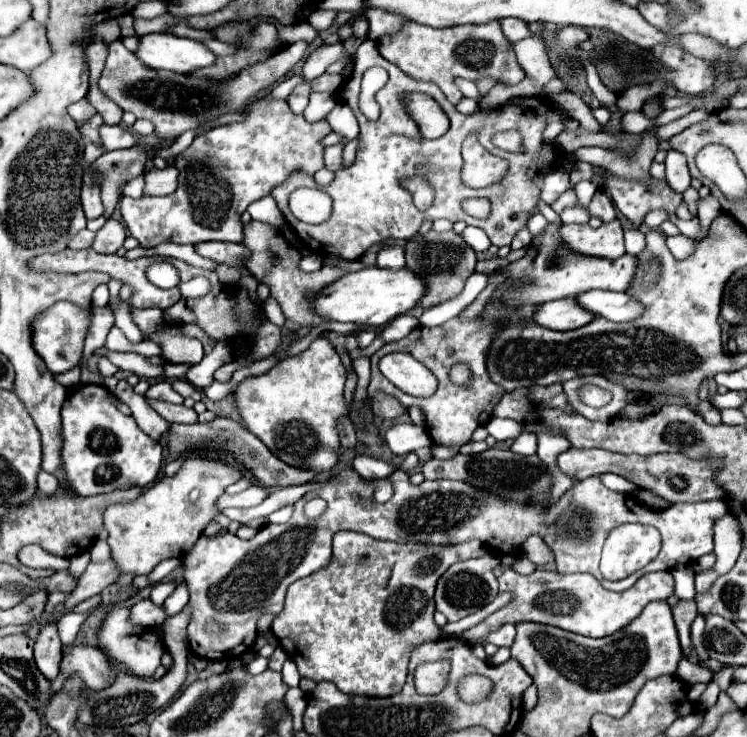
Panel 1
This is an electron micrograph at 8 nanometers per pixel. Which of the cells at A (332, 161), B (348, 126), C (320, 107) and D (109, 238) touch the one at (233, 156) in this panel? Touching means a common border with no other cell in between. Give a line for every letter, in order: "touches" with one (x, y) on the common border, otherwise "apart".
A: touches (323, 157)
B: touches (329, 124)
C: touches (312, 121)
D: touches (124, 226)

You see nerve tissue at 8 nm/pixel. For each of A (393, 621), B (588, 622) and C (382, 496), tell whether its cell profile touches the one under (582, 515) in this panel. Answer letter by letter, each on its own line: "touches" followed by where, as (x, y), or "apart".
A: touches (369, 536)
B: touches (601, 583)
C: touches (391, 495)

